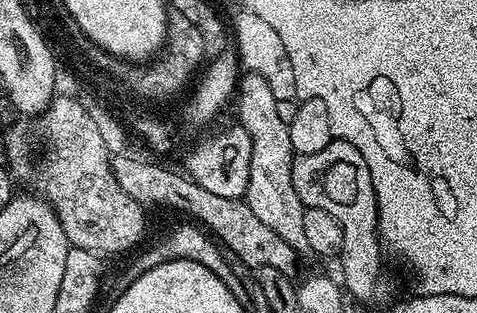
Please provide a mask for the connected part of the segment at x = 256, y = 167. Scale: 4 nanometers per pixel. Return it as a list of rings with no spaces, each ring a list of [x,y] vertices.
[[[251,71],[245,72],[243,76],[239,78],[238,92],[234,97],[234,105],[236,103],[236,113],[238,116],[239,125],[244,128],[250,135],[252,140],[252,154],[250,155],[250,183],[248,184],[248,192],[246,194],[246,202],[250,209],[254,211],[254,214],[258,215],[258,218],[262,219],[262,222],[266,223],[267,227],[270,227],[272,231],[276,231],[278,235],[286,241],[286,243],[293,246],[297,251],[303,250],[306,246],[306,231],[302,227],[302,215],[304,214],[305,205],[302,203],[302,199],[298,199],[298,191],[294,191],[294,183],[292,182],[292,163],[294,160],[294,154],[292,152],[292,144],[290,143],[290,131],[288,125],[282,123],[282,119],[278,116],[278,101],[274,97],[274,92],[270,89],[270,83],[262,75],[253,73]]]

